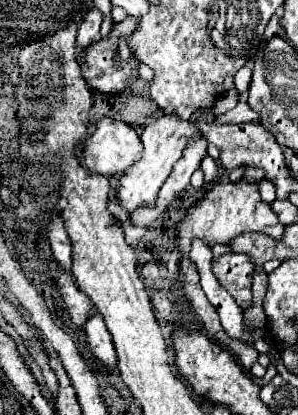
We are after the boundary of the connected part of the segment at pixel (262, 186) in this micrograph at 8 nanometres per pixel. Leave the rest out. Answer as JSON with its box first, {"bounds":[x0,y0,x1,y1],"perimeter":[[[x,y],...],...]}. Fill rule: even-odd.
{"bounds":[259,180,276,203],"perimeter":[[[262,180],[259,182],[259,192],[263,201],[271,203],[276,199],[276,189],[272,182]]]}

